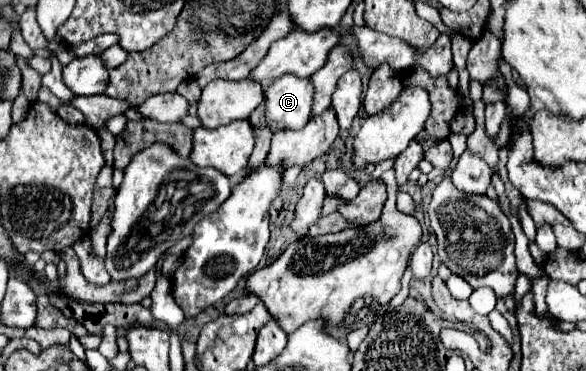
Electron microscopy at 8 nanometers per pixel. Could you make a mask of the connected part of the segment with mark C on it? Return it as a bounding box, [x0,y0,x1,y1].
[267,73,313,131]

